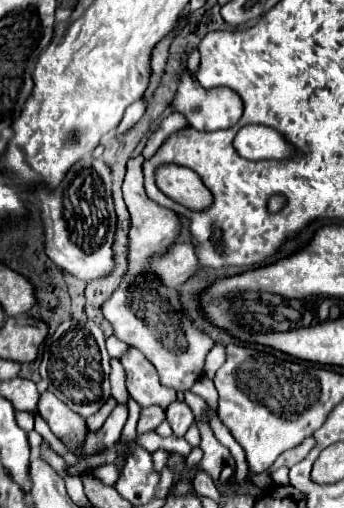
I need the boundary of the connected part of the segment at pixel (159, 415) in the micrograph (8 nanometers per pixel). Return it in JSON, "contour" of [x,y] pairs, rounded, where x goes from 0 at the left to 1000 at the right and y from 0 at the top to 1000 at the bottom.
{"contour":[[[433,799],[427,807],[410,807],[404,835],[398,835],[398,854],[422,854],[422,850],[451,846],[474,827],[480,827],[480,807],[462,803],[462,799],[456,803]]]}

